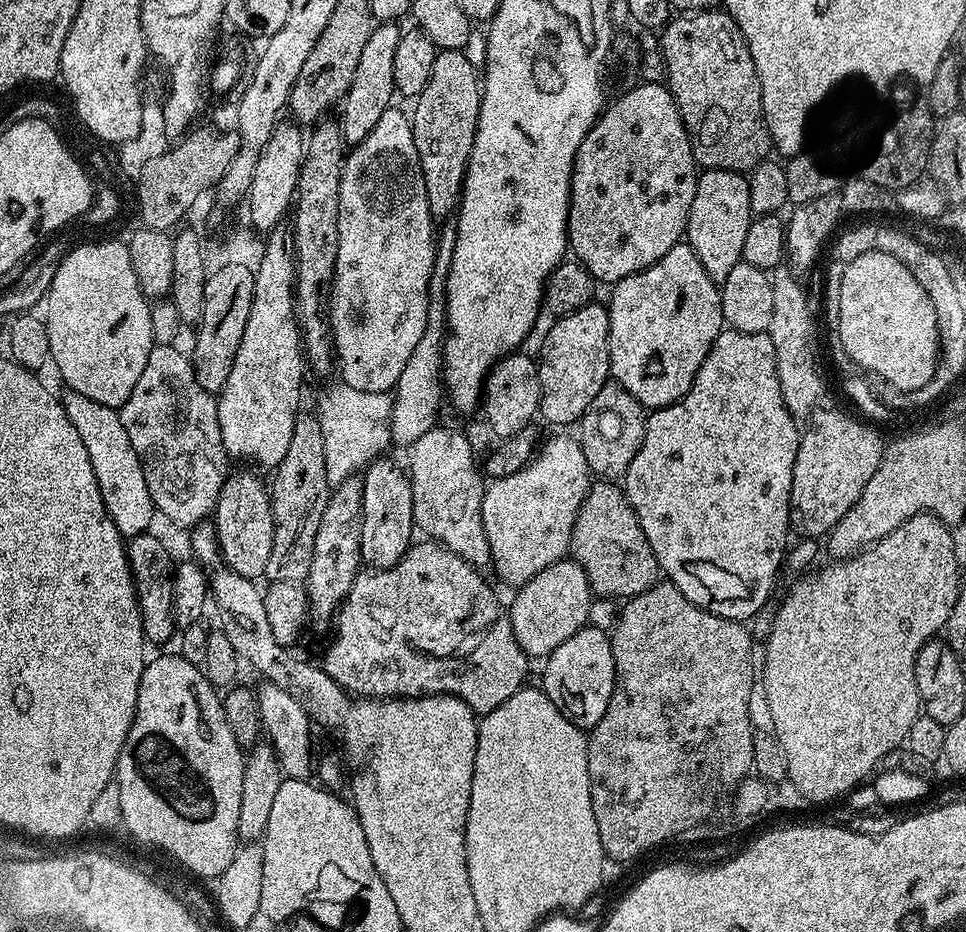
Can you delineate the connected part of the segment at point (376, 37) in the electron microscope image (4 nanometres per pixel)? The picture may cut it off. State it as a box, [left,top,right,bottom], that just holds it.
[338,22,401,146]

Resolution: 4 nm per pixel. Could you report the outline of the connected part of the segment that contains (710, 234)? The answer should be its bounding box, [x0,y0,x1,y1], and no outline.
[686,168,753,285]

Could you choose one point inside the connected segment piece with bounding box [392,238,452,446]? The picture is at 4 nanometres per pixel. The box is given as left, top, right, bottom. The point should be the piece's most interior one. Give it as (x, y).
(420, 385)

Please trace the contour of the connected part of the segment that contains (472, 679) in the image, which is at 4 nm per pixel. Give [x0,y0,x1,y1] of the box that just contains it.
[326,538,530,714]

